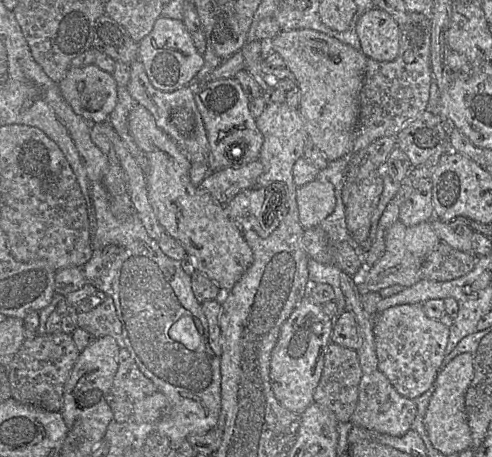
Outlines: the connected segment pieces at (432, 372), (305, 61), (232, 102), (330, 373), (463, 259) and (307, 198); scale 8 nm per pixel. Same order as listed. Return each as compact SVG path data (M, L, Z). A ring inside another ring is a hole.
M422 304L393 306L373 316L373 334L379 370L401 396L416 399L433 386L445 357L449 328L428 318Z
M312 29L280 31L267 42L268 52L274 51L282 56L287 68L294 74L300 90L298 111L302 117L308 137L331 162L344 155L350 155L356 137L359 118L359 93L365 77L367 57L360 50L344 44L334 37Z
M235 78L204 82L194 86L193 92L207 131L210 146L208 163L210 170L213 172L228 167L241 167L259 159L264 136L250 112L250 99L245 94L240 82ZM235 144L244 147L244 154L239 159L233 159L230 156L230 149Z
M329 343L324 356L322 375L313 393L313 403L329 409L339 423L349 422L357 406L361 376L357 352L336 343Z
M440 241L426 257L421 278L439 282L457 279L473 269L476 258L476 255L464 253Z
M313 180L297 189L299 221L302 227L319 226L336 207L335 188L330 182Z

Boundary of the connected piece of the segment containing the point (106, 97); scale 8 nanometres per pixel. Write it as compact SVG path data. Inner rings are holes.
M94 63L84 67L70 66L58 86L63 98L72 110L89 124L106 121L117 103L118 85L113 75L100 69Z

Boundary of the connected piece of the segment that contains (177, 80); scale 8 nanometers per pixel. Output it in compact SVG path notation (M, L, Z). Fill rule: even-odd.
M161 16L152 31L138 43L138 53L151 84L164 92L189 85L204 65L204 56L195 48L191 33L182 20Z

